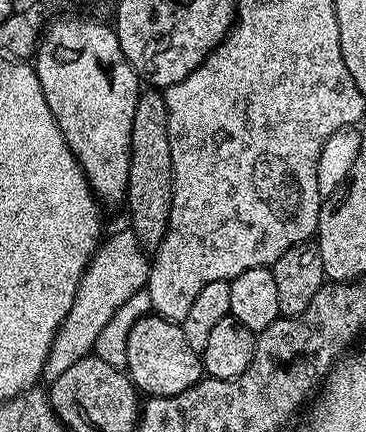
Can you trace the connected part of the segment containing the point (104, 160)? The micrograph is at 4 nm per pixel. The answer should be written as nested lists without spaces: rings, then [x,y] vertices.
[[[57,18],[52,22],[35,51],[35,69],[43,96],[47,96],[47,108],[51,108],[98,201],[106,207],[120,202],[122,205],[129,192],[131,124],[139,93],[138,76],[123,56],[112,25],[104,26],[93,18]]]

